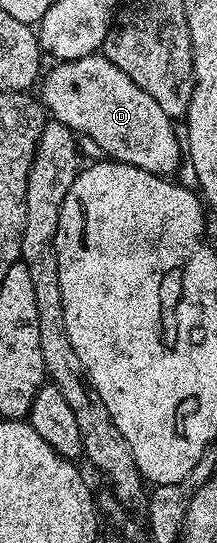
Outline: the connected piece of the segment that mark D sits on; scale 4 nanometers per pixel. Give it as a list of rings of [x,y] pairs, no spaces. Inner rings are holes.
[[[96,52],[84,55],[84,59],[57,62],[53,67],[55,69],[45,70],[40,81],[40,100],[53,120],[64,123],[79,138],[87,137],[96,148],[106,152],[103,154],[107,158],[135,165],[149,173],[177,174],[178,166],[184,160],[184,145],[181,140],[178,142],[175,122],[161,109],[160,103],[156,103],[148,91],[136,87],[136,83],[132,83],[132,79],[128,79],[128,75],[124,75],[116,63],[103,57],[101,52]]]

